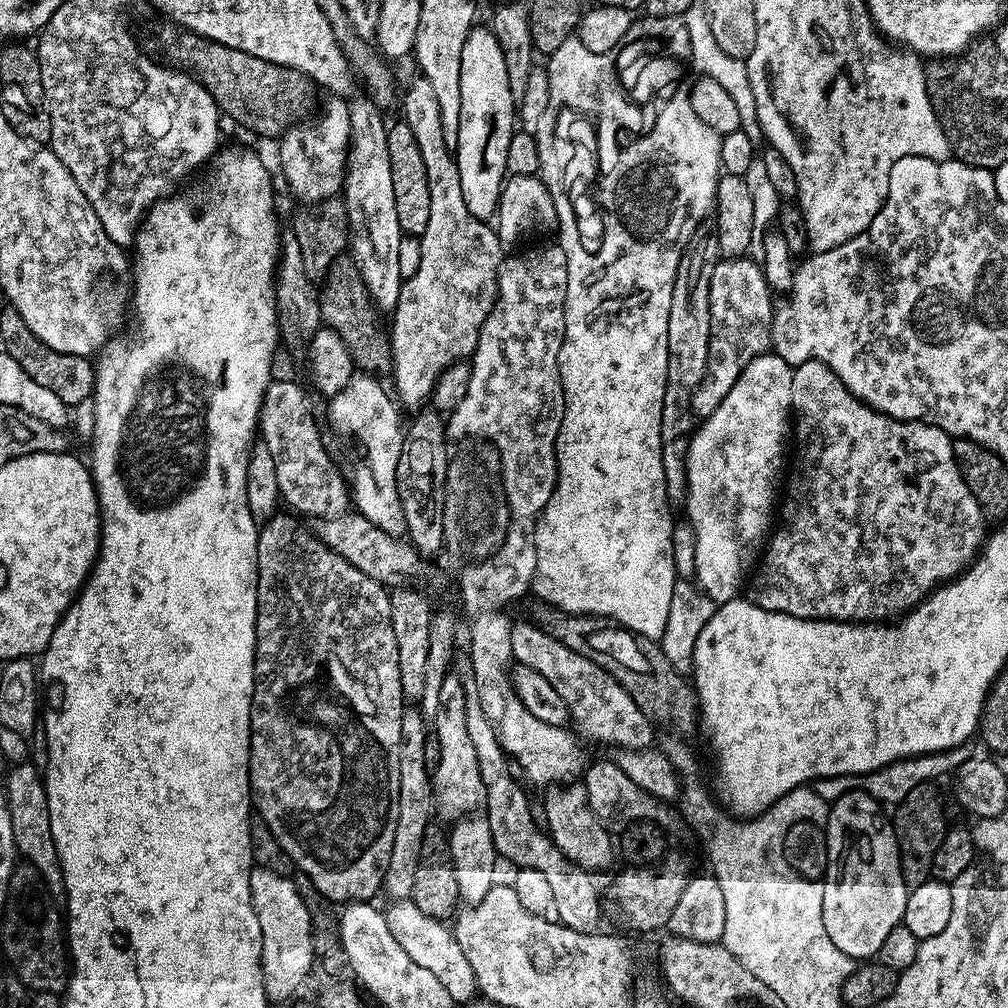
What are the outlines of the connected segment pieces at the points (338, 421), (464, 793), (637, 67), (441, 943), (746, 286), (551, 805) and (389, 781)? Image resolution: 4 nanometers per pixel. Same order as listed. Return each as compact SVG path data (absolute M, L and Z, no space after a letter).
M372 374L353 375L351 383L327 401L328 420L332 423L333 434L346 447L352 448L352 456L356 459L352 464L352 480L350 476L350 500L355 511L374 522L378 530L403 537L408 527L402 514L396 479L406 428L403 423L400 425L401 409L393 393L389 389L388 393L376 380L379 379Z
M449 674L442 682L441 694L438 695L438 706L434 726L436 740L440 743L440 757L434 760L434 771L431 773L432 789L435 792L435 803L438 812L451 818L463 818L484 808L484 783L478 770L478 754L474 752L474 742L470 742L466 720L466 694L464 680Z
M694 2L682 14L650 16L645 15L646 24L652 24L652 31L640 32L636 34L636 23L633 21L628 32L622 40L622 48L626 55L633 56L628 64L623 68L621 74L618 74L618 80L621 87L630 92L635 88L633 97L637 101L643 99L657 86L660 78L664 74L668 80L678 80L682 76L682 66L675 56L684 52L684 48L689 47L691 40L704 41L711 39L712 31L709 30L709 20L707 9L698 2Z
M410 898L395 899L388 905L389 908L384 912L388 927L409 957L421 967L431 971L446 987L457 1005L464 1006L468 1001L475 999L478 994L477 979L474 978L474 970L471 969L466 954L458 945L455 933L443 921L423 914Z
M721 259L710 280L709 358L705 378L693 392L691 407L696 418L714 414L722 398L730 394L734 382L738 382L742 370L754 358L765 355L772 342L774 293L768 287L761 265L755 259L748 259Z
M572 782L561 787L544 804L544 812L548 815L546 831L552 843L566 854L579 868L587 868L589 872L599 873L599 868L608 868L614 856L614 836L607 832L605 821L596 817L596 813L588 806L588 795L583 783Z
M276 514L259 529L258 590L256 591L258 594L258 606L256 607L256 661L254 662L254 690L252 691L252 713L250 714L250 758L248 759L248 777L252 787L252 799L259 819L264 820L268 829L274 834L274 838L278 838L282 850L286 850L286 854L290 854L293 865L299 871L305 872L310 878L310 882L314 882L314 886L318 886L318 890L322 890L322 894L326 894L326 898L330 898L333 902L372 902L377 899L375 897L376 891L379 893L383 889L384 875L386 874L387 864L390 862L391 847L394 843L395 828L398 826L399 746L401 745L403 712L406 707L402 682L398 674L398 645L394 642L394 626L390 622L390 592L384 585L374 582L374 578L366 578L366 574L362 574L362 570L350 566L350 562L346 562L346 558L334 554L334 550L330 546L326 546L318 539L315 531L308 529L307 532L298 521L291 520L291 518L296 518L291 515L288 516Z

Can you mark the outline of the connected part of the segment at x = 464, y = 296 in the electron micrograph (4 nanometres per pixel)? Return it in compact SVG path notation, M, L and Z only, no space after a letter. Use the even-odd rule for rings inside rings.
M417 75L417 80L408 88L408 93L403 93L402 108L404 104L403 123L410 126L410 130L414 130L414 139L418 141L418 150L422 150L422 162L426 162L426 174L430 182L430 223L426 226L426 234L419 237L421 246L421 261L418 265L417 273L413 277L405 279L398 294L397 306L395 311L391 313L392 332L390 331L390 343L392 345L392 370L391 379L396 379L395 395L398 397L399 403L405 409L419 409L420 403L427 401L431 397L433 388L440 378L440 373L451 364L464 362L475 353L476 348L480 344L480 331L484 329L486 318L492 313L492 308L496 305L496 278L500 275L500 261L502 259L502 247L499 238L496 236L495 227L491 223L474 218L474 214L470 214L470 210L466 210L466 201L462 199L462 182L458 178L458 166L453 149L450 147L450 138L442 130L442 110L438 110L438 97L434 94L434 90L430 86L430 82L424 75Z

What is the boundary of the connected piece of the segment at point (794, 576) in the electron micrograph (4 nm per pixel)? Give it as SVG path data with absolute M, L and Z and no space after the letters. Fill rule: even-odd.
M807 360L792 369L792 416L794 440L796 436L796 461L793 464L791 461L790 471L786 476L788 489L785 492L783 489L782 503L778 508L778 523L767 541L769 544L764 552L764 561L761 562L760 569L750 576L752 603L762 606L762 610L774 610L807 620L888 622L921 604L941 584L956 579L979 556L986 539L986 521L978 502L974 502L974 494L970 494L966 482L962 482L962 474L952 453L953 437L948 433L933 424L921 424L918 420L896 420L869 404L863 404L857 396L850 394L850 390L846 390L846 386L840 381L838 374L830 370L830 366L817 360Z

